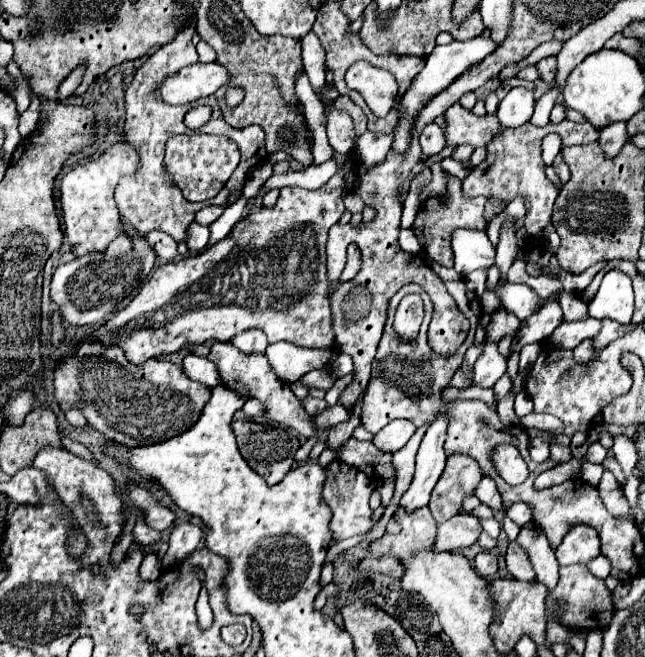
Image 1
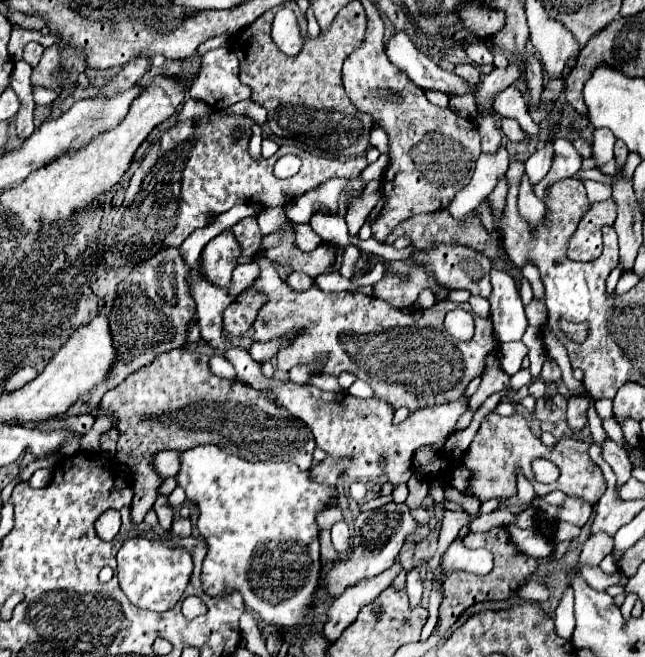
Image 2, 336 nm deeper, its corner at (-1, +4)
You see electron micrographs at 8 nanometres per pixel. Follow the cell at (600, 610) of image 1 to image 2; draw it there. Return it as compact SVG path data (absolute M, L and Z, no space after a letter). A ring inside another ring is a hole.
M596 532L586 540L578 562L588 566L598 566L604 556L612 554L612 550L614 550L614 538L606 532Z

